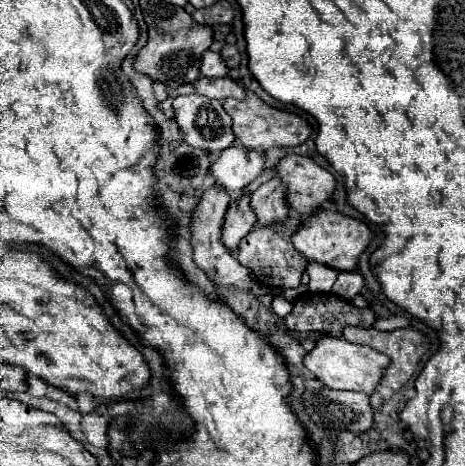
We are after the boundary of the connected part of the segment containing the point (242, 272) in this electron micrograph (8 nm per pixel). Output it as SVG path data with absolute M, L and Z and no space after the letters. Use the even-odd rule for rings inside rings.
M215 187L207 189L195 207L191 215L191 245L193 245L193 261L197 267L205 271L209 281L213 281L217 287L247 291L255 283L255 275L251 269L243 267L235 257L227 255L225 247L219 243L219 229L223 225L223 217L227 215L227 209L231 205L231 195L227 191L215 191Z

